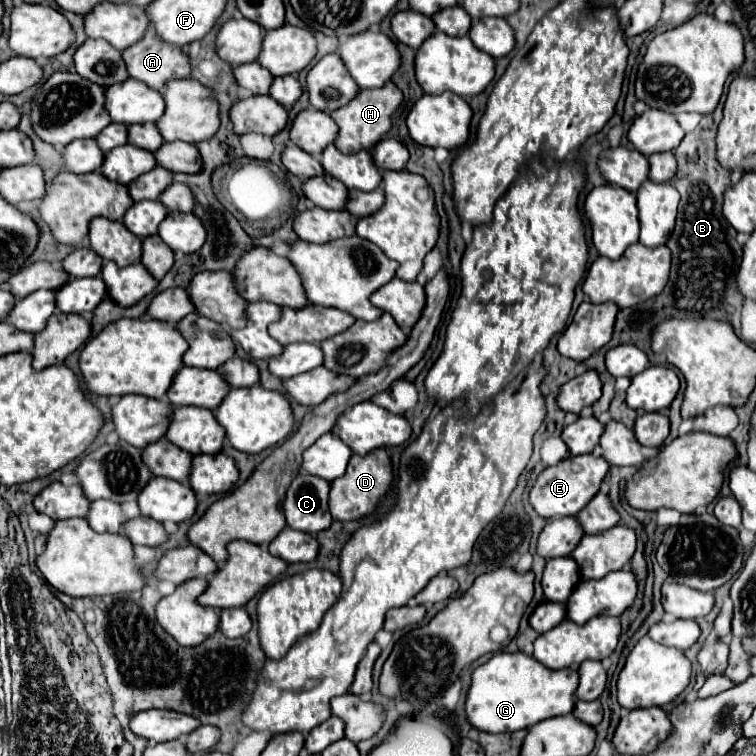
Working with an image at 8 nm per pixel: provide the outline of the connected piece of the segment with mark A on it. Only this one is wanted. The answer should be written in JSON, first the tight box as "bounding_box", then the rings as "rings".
{"bounding_box":[123,27,191,91],"rings":[[[153,27],[147,29],[143,41],[137,41],[123,51],[123,61],[129,77],[155,91],[163,91],[169,79],[189,77],[191,71],[187,55],[179,47],[159,41]]]}

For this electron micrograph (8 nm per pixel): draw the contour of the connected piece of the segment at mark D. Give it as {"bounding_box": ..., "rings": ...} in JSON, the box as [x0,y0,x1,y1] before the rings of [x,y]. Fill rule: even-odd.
{"bounding_box":[329,447,393,521],"rings":[[[383,447],[369,451],[367,455],[353,453],[345,475],[331,481],[329,513],[333,515],[333,519],[339,519],[339,521],[351,521],[351,519],[359,519],[363,515],[369,515],[377,507],[379,499],[387,493],[391,479],[393,479],[391,461],[389,461],[389,455]]]}

